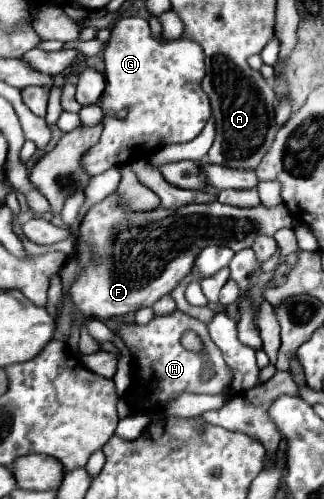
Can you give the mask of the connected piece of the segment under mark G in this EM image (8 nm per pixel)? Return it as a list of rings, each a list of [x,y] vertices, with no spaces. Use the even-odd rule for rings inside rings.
[[[128,17],[128,19],[120,19],[114,25],[112,37],[104,49],[104,63],[106,63],[106,77],[108,77],[108,87],[100,99],[102,111],[106,115],[104,131],[100,141],[92,149],[88,149],[82,157],[82,169],[90,177],[100,175],[114,167],[128,165],[138,159],[146,159],[156,151],[160,151],[164,145],[192,141],[210,119],[212,115],[210,101],[200,87],[200,81],[204,79],[204,51],[196,41],[186,37],[180,37],[180,39],[166,39],[164,35],[152,37],[152,31],[146,19]],[[120,109],[128,111],[124,119],[116,119],[116,111]]]

